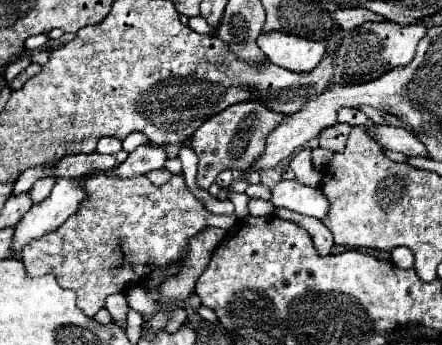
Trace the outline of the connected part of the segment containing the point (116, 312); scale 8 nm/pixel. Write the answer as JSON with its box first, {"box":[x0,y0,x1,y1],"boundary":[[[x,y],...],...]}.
{"box":[104,295,128,329],"boundary":[[[110,295],[110,299],[106,299],[104,307],[110,311],[112,319],[126,329],[126,309],[128,309],[126,297],[124,295]]]}

